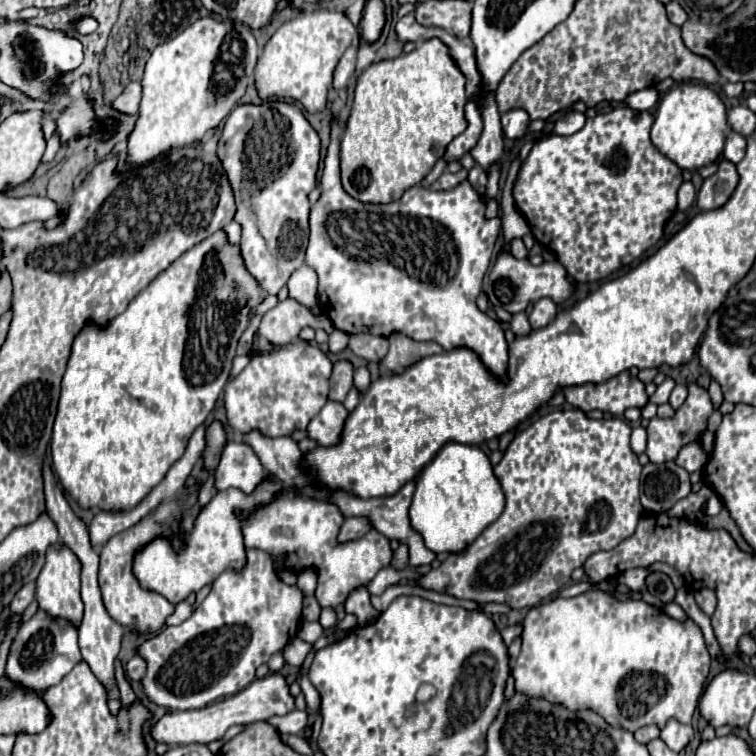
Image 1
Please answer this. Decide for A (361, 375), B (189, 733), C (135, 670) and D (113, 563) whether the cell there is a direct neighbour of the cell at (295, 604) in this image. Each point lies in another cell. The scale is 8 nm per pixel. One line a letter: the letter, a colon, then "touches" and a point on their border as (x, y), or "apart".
A: apart
B: touches (215, 701)
C: touches (145, 662)
D: touches (157, 631)

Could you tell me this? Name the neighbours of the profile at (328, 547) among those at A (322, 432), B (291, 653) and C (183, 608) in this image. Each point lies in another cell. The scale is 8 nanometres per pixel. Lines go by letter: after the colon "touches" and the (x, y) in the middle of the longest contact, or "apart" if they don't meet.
A: apart
B: apart
C: apart

